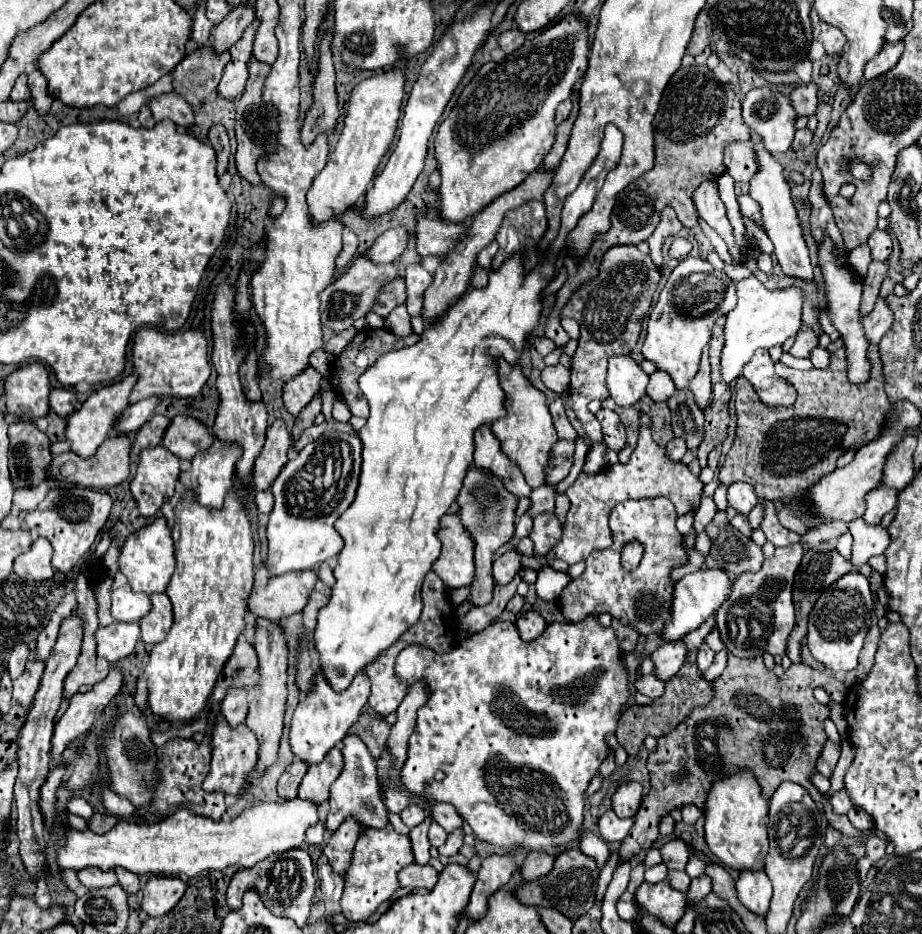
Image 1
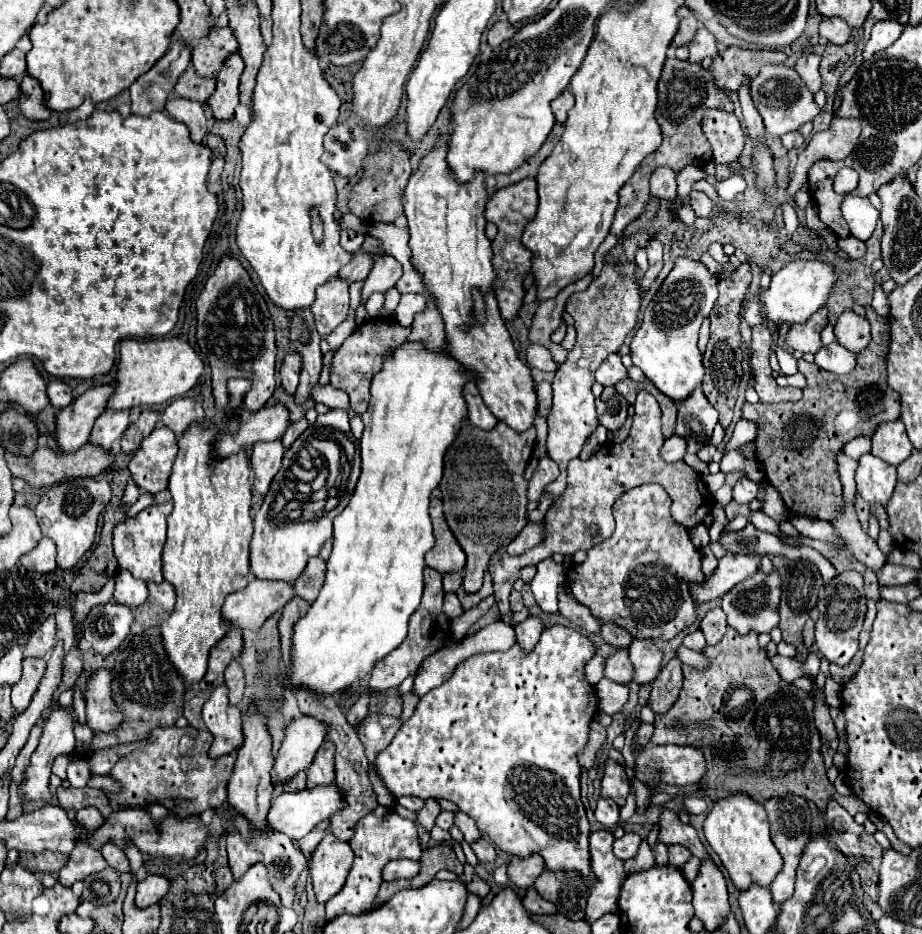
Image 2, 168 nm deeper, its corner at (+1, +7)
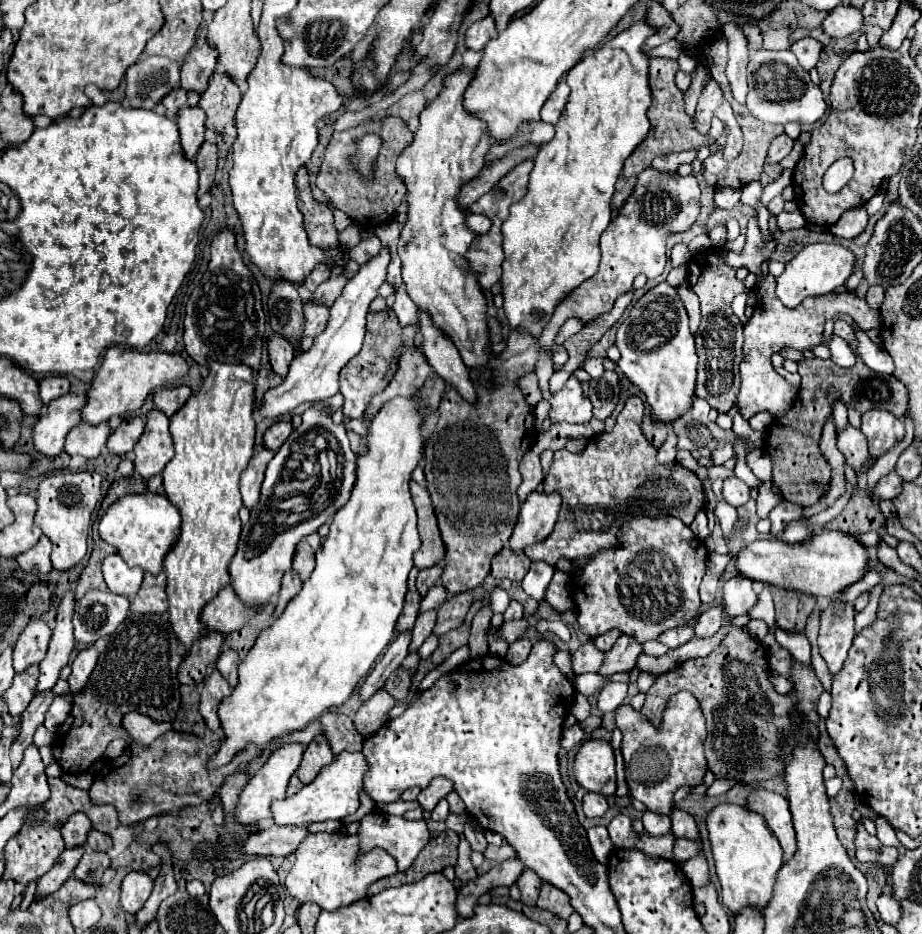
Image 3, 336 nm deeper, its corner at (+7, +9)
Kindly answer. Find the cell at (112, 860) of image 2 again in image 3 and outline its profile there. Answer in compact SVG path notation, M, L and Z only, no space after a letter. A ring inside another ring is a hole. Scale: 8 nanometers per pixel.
M92 830L92 832L90 832L86 844L88 844L92 850L96 850L96 852L110 852L110 848L112 848L110 836L106 836L106 834L98 832L98 830Z

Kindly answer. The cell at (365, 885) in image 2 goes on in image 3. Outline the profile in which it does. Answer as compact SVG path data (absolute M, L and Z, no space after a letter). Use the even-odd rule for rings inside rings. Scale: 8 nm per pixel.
M370 812L360 820L358 838L360 838L360 850L364 854L374 848L384 848L388 854L396 858L398 870L404 872L406 868L410 868L420 850L428 844L430 834L426 828L426 820L406 820L402 816L388 816L388 814L384 816L384 812Z

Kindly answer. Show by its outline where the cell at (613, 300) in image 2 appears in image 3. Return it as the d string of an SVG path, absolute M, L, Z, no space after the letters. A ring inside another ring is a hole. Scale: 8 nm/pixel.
M570 378L562 390L550 398L550 422L552 424L586 424L592 418L592 404L582 392L578 378Z

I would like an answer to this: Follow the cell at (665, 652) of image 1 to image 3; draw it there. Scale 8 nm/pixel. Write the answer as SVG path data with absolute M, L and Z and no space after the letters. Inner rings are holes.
M622 634L614 648L606 652L606 664L602 664L600 674L614 674L614 672L630 672L636 668L636 660L642 654L642 644L634 640L634 636Z

